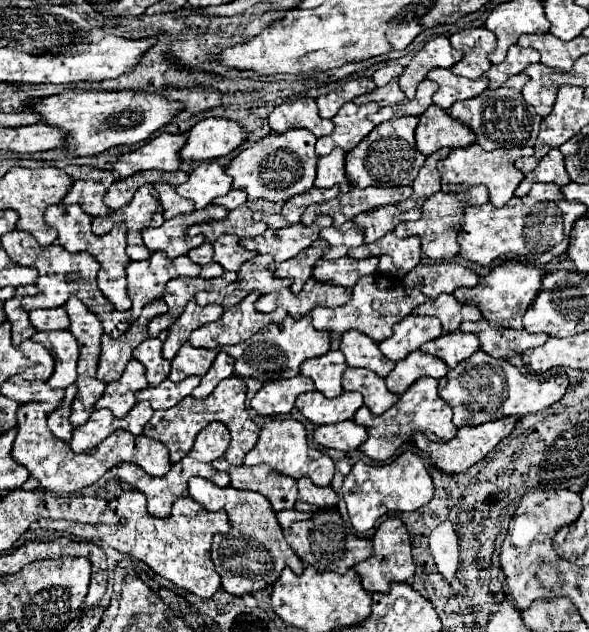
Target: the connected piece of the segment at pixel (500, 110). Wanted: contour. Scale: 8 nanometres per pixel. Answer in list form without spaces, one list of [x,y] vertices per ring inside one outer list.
[[[525,73],[513,75],[495,91],[485,89],[479,97],[473,97],[467,101],[457,101],[449,109],[449,115],[453,119],[461,121],[463,125],[467,125],[477,135],[477,143],[483,149],[493,151],[493,149],[513,149],[513,147],[527,147],[527,145],[533,147],[541,117],[535,113],[535,109],[531,105],[525,103],[525,99],[521,95],[521,89],[527,81],[529,81],[529,77]]]

